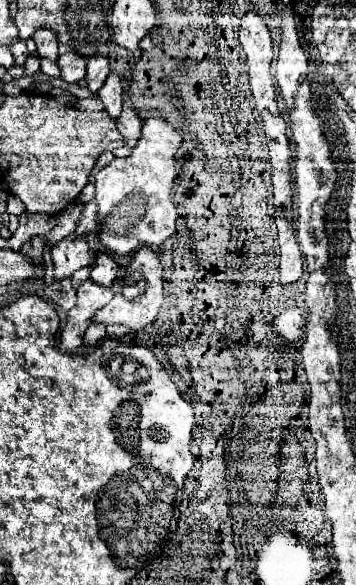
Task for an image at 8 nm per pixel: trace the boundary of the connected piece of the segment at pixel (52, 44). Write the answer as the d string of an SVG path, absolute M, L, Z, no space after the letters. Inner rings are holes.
M37 29L35 31L35 35L31 37L33 41L35 41L35 45L37 45L37 55L39 57L47 57L47 59L57 59L57 37L55 37L55 33L51 31L51 29Z

